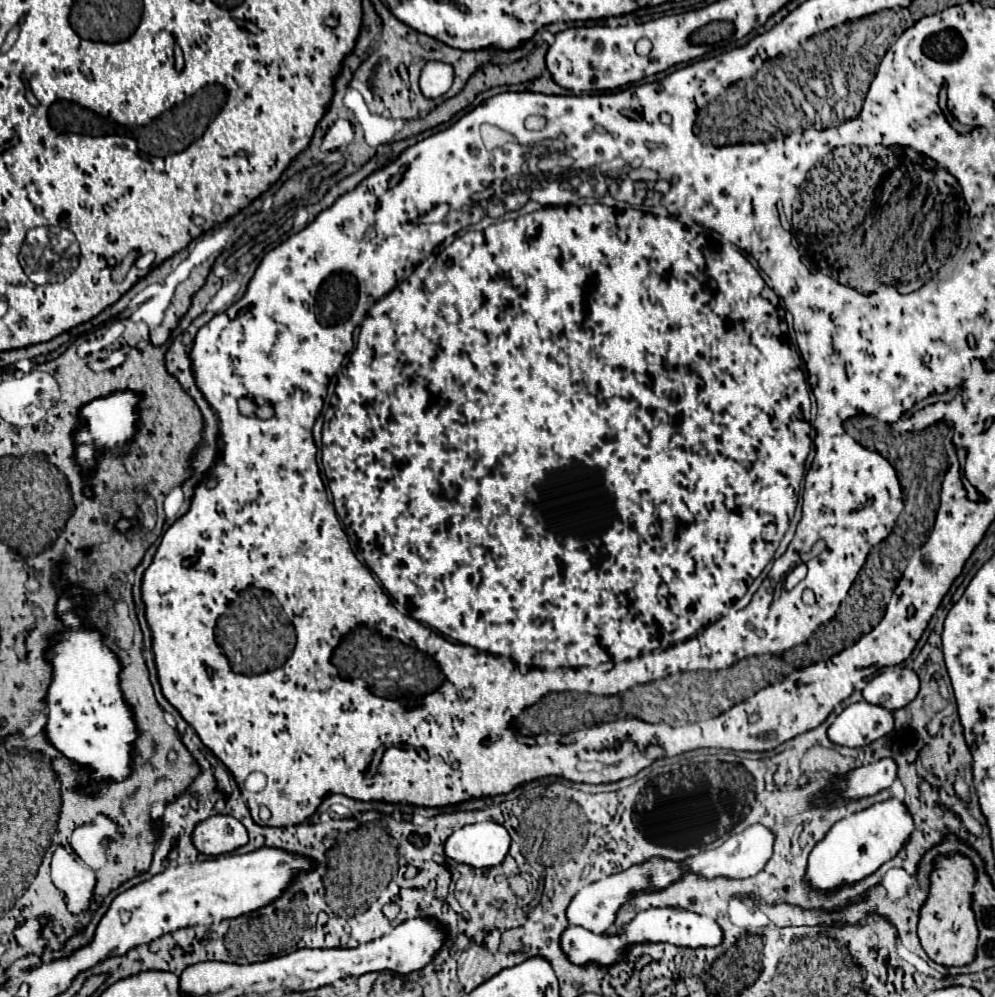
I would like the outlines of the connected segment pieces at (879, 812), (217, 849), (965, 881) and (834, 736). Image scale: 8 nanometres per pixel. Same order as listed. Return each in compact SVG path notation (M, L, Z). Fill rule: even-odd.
M886 799L874 803L864 811L852 813L832 825L822 841L814 845L808 855L808 867L804 873L804 883L812 889L834 893L848 883L858 883L878 871L880 865L898 855L898 851L910 841L914 831L914 819L904 803L898 799Z
M214 815L194 829L194 845L204 855L226 855L248 843L246 827L230 815Z
M940 857L930 877L930 897L920 911L918 937L928 957L940 965L966 965L974 959L978 929L970 909L970 887L976 881L974 867L966 857Z
M866 701L848 705L828 729L832 743L842 747L864 747L894 729L892 711Z

